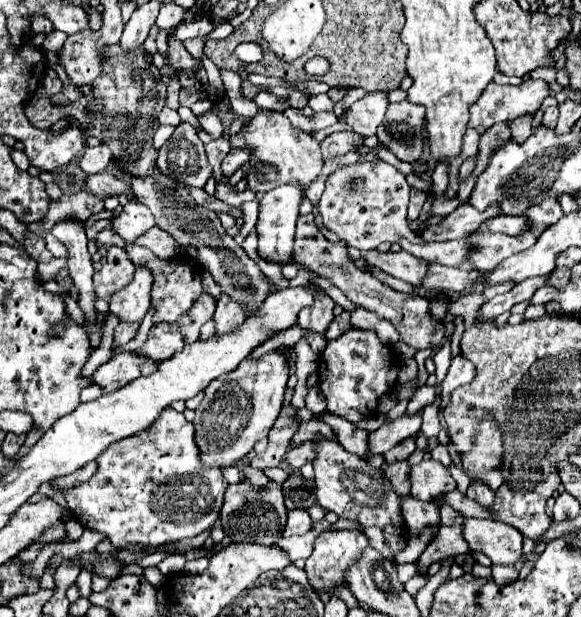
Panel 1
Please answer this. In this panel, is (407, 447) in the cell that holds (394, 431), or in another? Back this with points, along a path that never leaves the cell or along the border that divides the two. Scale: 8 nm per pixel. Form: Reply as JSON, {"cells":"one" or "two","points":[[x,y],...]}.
{"cells":"two","points":[[382,456],[382,454],[385,454],[387,451],[389,451],[389,449],[396,447],[399,443],[405,441],[405,439],[416,436]]}

